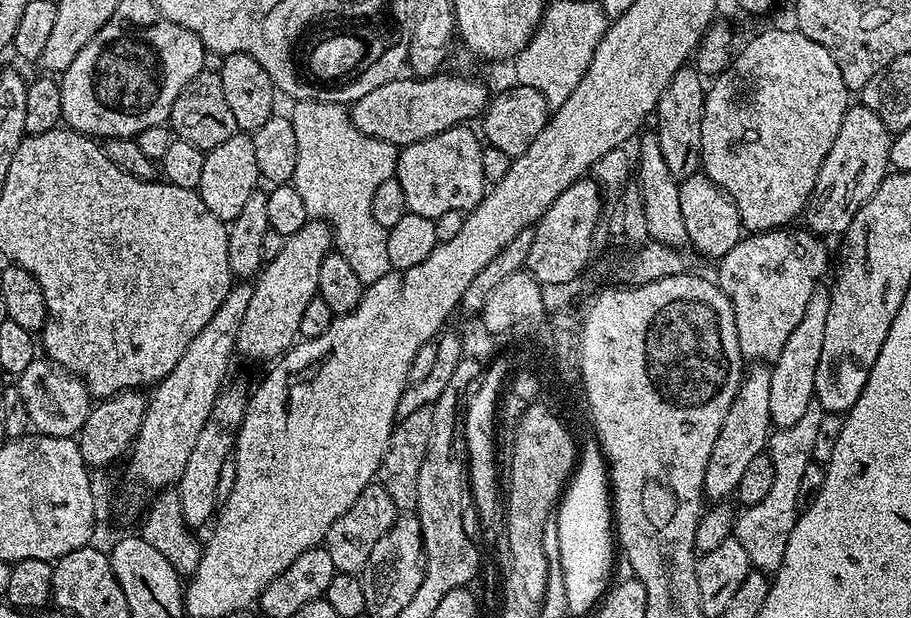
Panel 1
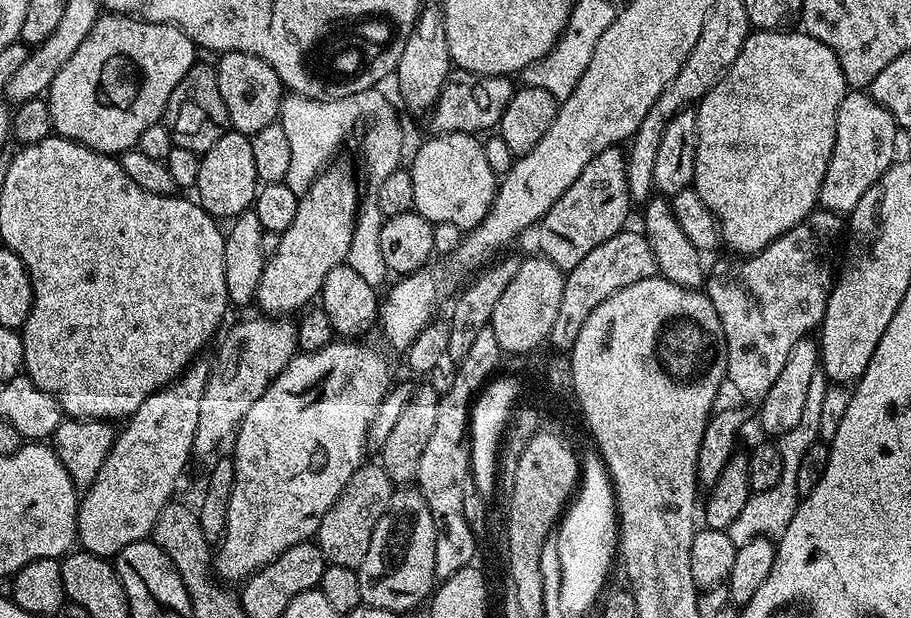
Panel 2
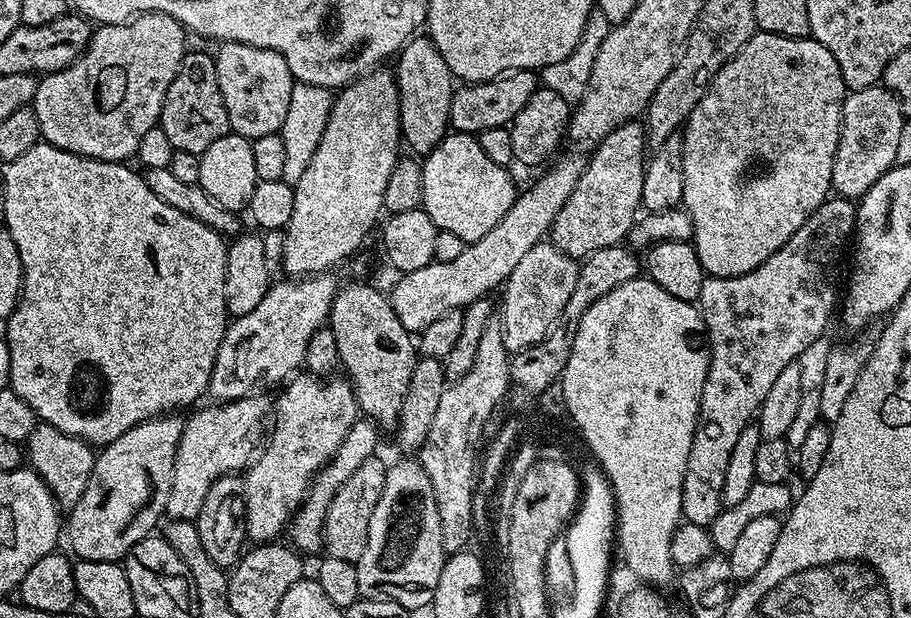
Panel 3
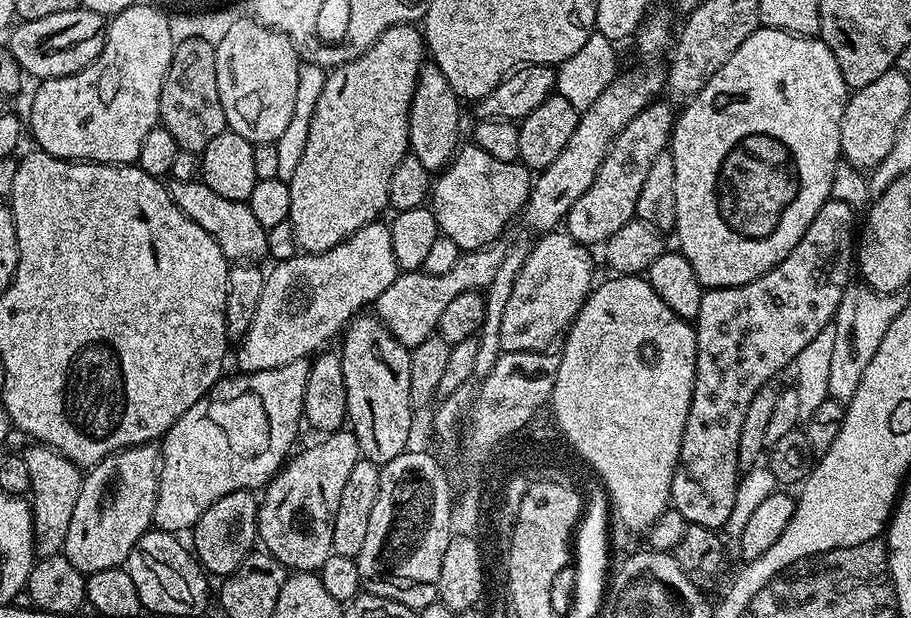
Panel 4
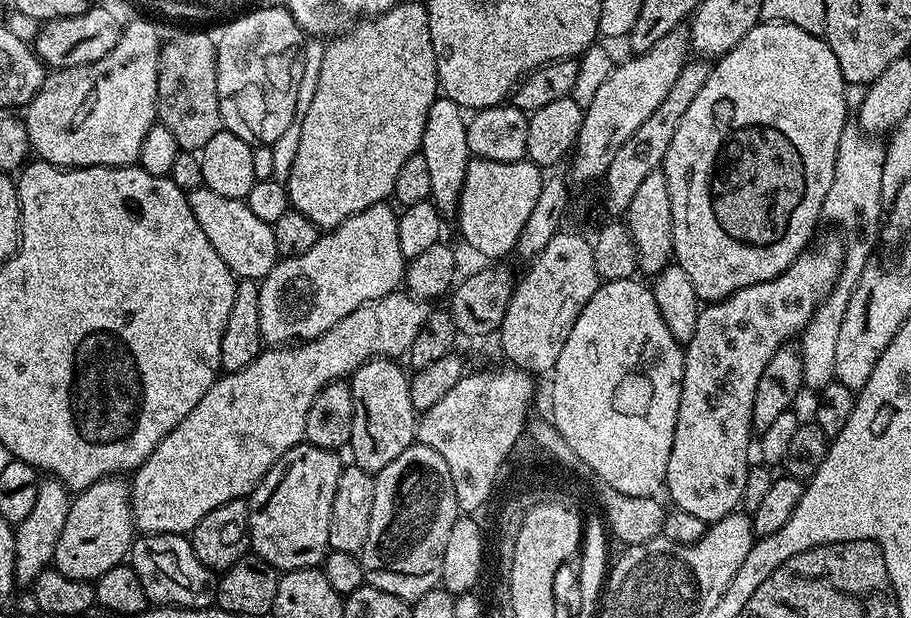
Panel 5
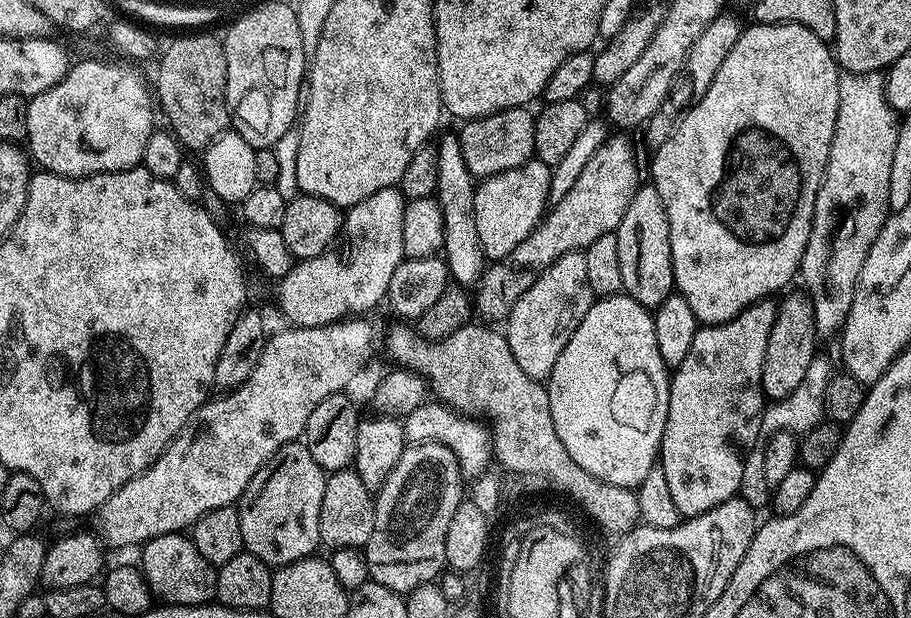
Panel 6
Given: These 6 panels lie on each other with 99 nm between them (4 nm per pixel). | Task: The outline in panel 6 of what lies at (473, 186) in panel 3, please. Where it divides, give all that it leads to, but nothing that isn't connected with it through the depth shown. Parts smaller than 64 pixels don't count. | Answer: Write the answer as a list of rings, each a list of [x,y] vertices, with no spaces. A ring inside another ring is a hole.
[[[535,158],[514,170],[497,176],[485,176],[477,183],[474,194],[474,226],[478,230],[480,249],[489,261],[501,260],[522,238],[538,227],[549,207],[552,168]]]

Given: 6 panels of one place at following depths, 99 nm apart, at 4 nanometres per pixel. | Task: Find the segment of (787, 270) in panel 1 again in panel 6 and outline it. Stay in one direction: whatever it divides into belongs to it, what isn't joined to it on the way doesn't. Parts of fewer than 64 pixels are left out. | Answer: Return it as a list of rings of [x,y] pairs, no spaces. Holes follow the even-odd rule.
[[[765,298],[743,308],[733,320],[724,324],[697,327],[694,346],[690,346],[686,358],[682,358],[682,362],[671,373],[668,382],[668,417],[660,443],[658,466],[666,474],[674,506],[678,506],[681,517],[706,514],[706,510],[722,506],[722,502],[733,499],[740,491],[744,457],[762,436],[766,407],[762,366],[766,358],[766,342],[770,338],[770,330],[774,330],[777,311],[777,301]]]

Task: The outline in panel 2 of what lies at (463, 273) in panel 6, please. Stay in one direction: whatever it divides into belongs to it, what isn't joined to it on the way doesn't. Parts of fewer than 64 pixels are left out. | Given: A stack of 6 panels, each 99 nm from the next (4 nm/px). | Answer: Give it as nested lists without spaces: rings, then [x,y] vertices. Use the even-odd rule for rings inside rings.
[[[425,3],[421,7],[420,17],[403,37],[403,42],[402,58],[398,58],[398,66],[394,73],[396,88],[400,91],[400,96],[410,111],[427,113],[436,104],[436,99],[446,82],[448,73],[454,68],[450,50],[446,46],[444,12],[439,3]]]

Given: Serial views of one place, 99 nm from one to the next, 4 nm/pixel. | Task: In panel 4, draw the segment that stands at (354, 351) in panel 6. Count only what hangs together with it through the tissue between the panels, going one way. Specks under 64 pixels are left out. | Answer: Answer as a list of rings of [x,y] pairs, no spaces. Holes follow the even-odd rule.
[[[500,246],[479,248],[477,252],[464,252],[458,262],[446,274],[430,274],[423,270],[418,272],[400,272],[382,290],[382,294],[374,305],[375,315],[379,316],[384,326],[402,342],[402,346],[408,349],[417,348],[426,338],[437,331],[442,310],[446,310],[453,298],[463,292],[479,292],[487,289],[488,284],[494,278],[494,270],[502,262],[505,249]],[[302,359],[286,362],[286,366],[270,370],[225,375],[208,393],[198,398],[198,402],[194,402],[194,406],[190,406],[190,410],[178,418],[178,422],[174,422],[159,445],[160,481],[152,515],[152,523],[159,531],[187,533],[198,522],[198,518],[206,514],[208,507],[218,502],[218,498],[235,492],[263,489],[284,467],[293,451],[292,443],[296,440],[300,424],[302,428],[308,365],[309,361]]]

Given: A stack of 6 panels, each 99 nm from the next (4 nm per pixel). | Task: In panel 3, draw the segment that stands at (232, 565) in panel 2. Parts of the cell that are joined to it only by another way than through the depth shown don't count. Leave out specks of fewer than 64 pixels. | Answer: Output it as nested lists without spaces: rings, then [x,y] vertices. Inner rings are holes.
[[[293,375],[283,385],[284,393],[274,400],[270,431],[243,477],[247,539],[252,542],[275,541],[276,535],[287,529],[312,481],[332,461],[342,438],[358,418],[356,396],[347,379],[300,375]]]

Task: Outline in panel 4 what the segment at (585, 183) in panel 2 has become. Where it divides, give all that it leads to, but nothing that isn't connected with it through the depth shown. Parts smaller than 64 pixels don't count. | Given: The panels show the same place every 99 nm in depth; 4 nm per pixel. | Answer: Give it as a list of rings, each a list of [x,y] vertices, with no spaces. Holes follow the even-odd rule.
[[[664,98],[653,100],[637,116],[630,118],[630,122],[626,122],[622,134],[618,134],[618,138],[614,138],[614,142],[610,146],[610,150],[606,154],[606,158],[590,186],[590,190],[586,190],[586,194],[582,194],[582,198],[578,198],[578,202],[574,202],[574,206],[570,206],[568,211],[566,231],[579,244],[589,246],[595,246],[595,244],[596,246],[603,245],[604,241],[610,238],[610,234],[614,234],[622,226],[626,226],[626,222],[630,222],[636,216],[638,193],[642,190],[642,181],[646,179],[646,173],[649,172],[654,158],[658,158],[658,154],[669,147],[672,139],[673,123],[674,108],[672,112],[671,106],[664,101]]]

